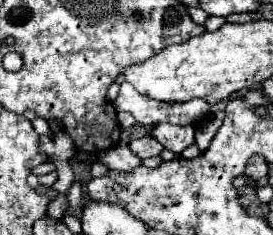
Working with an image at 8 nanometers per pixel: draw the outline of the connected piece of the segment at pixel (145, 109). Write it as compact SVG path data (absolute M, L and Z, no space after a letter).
M121 83L121 91L113 101L115 107L129 111L139 125L155 127L159 123L171 125L199 125L199 119L209 113L210 105L201 98L195 98L189 103L161 103L149 97L141 97L129 83Z

